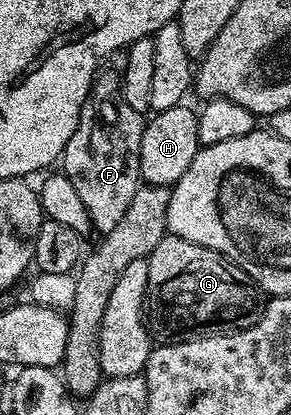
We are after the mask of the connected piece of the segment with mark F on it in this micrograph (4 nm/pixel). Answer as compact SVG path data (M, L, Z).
M125 50L113 51L111 55L102 59L94 74L86 103L82 107L76 133L72 133L60 160L61 170L68 177L68 181L72 181L80 201L84 201L84 209L88 209L91 228L98 233L110 231L120 221L120 217L124 217L128 205L132 205L132 197L136 197L136 189L142 183L140 141L144 119L136 113L136 109L132 109L132 105L128 105L128 101L124 101L122 96L124 65L128 65Z

